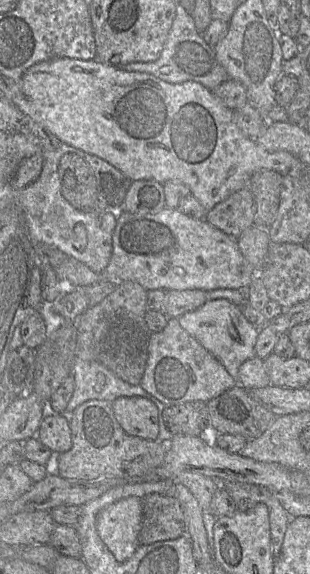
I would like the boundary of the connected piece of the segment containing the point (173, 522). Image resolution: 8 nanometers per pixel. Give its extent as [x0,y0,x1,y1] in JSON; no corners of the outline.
[139,493,187,545]

